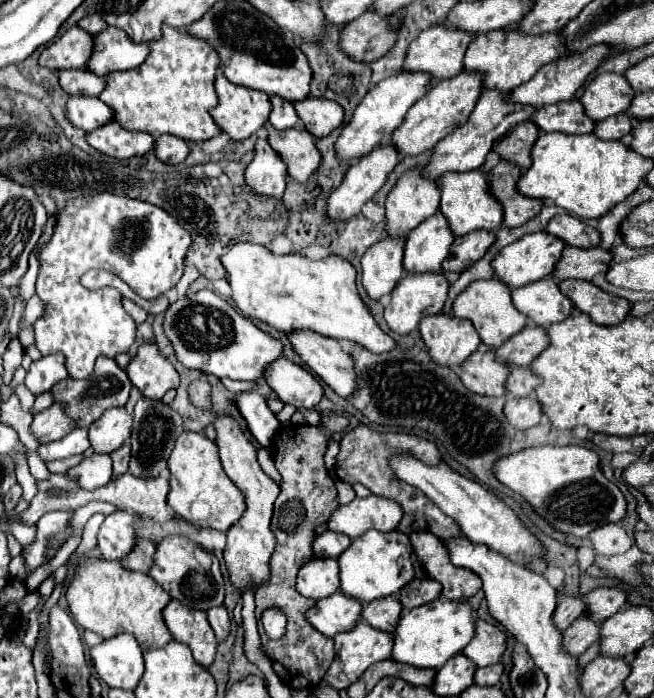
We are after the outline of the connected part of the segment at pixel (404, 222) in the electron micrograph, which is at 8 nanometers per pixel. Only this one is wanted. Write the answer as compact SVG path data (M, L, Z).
M420 166L406 170L386 198L386 228L390 236L408 236L412 228L438 210L438 180L434 180L434 184L430 184L430 180L422 180L422 176L418 176L420 170Z

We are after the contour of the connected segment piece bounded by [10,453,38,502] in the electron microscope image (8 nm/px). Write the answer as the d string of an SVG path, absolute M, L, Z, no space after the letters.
M12 453L10 456L12 456L12 459L16 464L17 482L22 486L23 493L21 498L30 502L30 500L38 493L37 481L30 473L27 459L24 458L24 456L18 453Z

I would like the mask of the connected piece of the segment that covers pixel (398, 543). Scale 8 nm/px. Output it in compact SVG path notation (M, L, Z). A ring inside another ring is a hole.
M374 528L368 530L366 534L352 540L352 544L340 554L338 564L342 582L340 588L344 590L344 594L358 598L362 604L400 592L414 578L412 544L410 538L398 530L392 532L378 532Z

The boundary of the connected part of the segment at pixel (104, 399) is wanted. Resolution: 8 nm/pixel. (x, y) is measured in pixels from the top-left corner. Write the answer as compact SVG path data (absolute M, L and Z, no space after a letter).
M100 356L96 360L96 368L92 376L88 376L86 380L66 378L52 388L52 394L56 402L62 402L66 406L66 412L76 420L76 424L92 424L96 418L102 416L104 410L112 406L124 406L130 396L130 388L132 384L130 384L128 374L112 358Z

